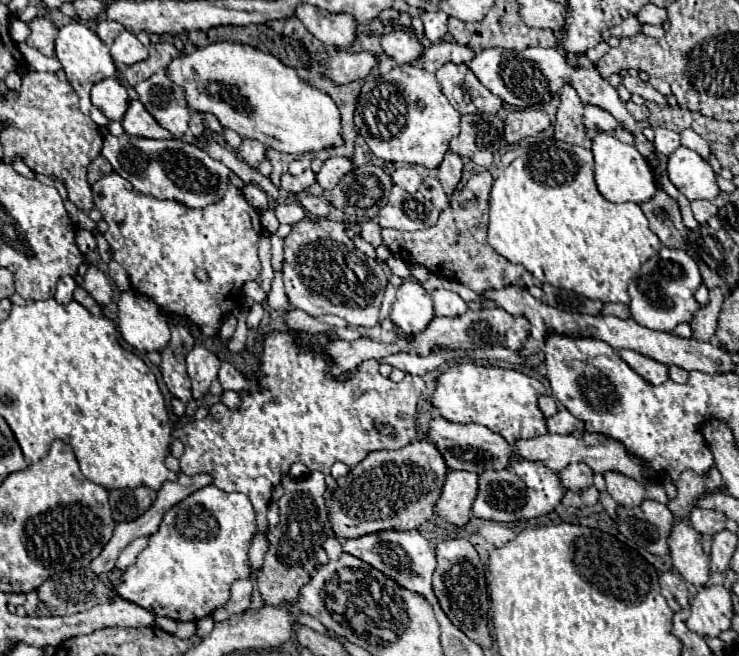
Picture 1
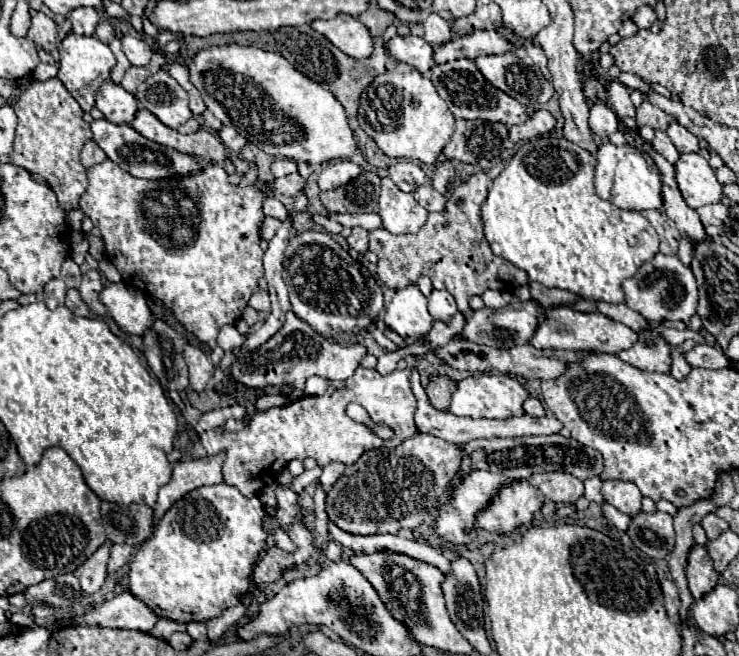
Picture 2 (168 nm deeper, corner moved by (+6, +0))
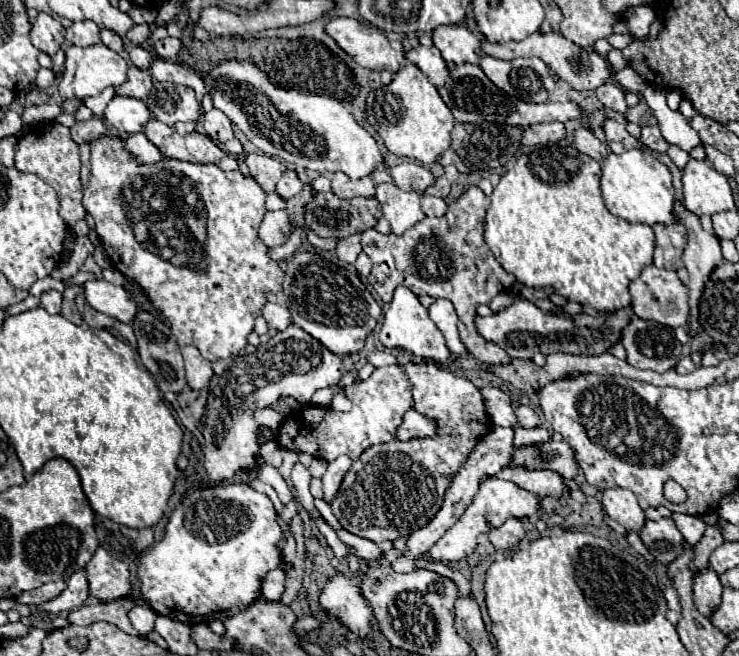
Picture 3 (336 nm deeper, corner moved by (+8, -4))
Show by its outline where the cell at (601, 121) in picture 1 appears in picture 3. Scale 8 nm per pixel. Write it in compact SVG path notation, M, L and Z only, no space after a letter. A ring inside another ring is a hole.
M606 120L606 122L604 122L604 132L606 132L606 140L608 140L608 142L620 142L620 144L624 144L624 148L628 148L628 150L638 146L638 140L636 140L632 134L628 134L628 130L624 128L624 124L620 124L620 122Z

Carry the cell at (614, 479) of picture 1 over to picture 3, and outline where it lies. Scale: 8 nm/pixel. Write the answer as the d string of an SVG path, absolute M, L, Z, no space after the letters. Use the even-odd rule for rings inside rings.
M610 488L602 492L602 504L606 514L622 524L626 530L640 532L644 528L644 510L638 506L636 496L626 488Z

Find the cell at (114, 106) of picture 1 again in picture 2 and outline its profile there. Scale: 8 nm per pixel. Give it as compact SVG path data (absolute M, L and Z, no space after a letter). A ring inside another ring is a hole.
M104 82L96 94L96 108L112 124L130 124L138 110L138 100L120 84Z

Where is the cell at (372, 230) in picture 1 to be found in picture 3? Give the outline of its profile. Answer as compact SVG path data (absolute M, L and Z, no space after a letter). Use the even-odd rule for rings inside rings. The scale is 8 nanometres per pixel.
M360 234L348 236L346 240L338 242L338 246L336 246L334 252L336 252L336 256L338 256L340 260L344 260L344 262L348 262L348 264L354 264L356 258L358 258L358 254L362 252L362 248L360 248Z

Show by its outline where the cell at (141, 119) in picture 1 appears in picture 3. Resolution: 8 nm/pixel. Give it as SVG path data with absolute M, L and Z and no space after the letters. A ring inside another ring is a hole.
M154 118L146 124L144 134L168 158L200 162L200 164L218 164L226 156L206 134L192 132L192 134L180 136L174 128Z

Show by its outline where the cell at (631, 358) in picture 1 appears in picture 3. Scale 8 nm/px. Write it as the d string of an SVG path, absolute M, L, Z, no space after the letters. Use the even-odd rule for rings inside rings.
M634 318L622 332L622 344L628 354L626 360L642 370L666 372L682 354L682 344L678 342L674 328L642 318Z

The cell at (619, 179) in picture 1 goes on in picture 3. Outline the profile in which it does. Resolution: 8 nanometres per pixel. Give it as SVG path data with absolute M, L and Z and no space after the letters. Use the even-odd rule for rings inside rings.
M640 148L624 150L622 154L608 154L608 158L602 162L602 196L606 208L626 222L638 222L648 226L674 222L672 210L676 194L672 184L672 172L654 154L642 152Z

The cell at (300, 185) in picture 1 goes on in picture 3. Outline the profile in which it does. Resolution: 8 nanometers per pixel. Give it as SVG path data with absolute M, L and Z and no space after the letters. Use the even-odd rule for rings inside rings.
M286 170L286 172L282 174L282 178L278 180L278 184L276 184L276 192L278 192L284 200L300 194L302 188L304 188L304 184L300 182L300 178L296 176L294 170Z

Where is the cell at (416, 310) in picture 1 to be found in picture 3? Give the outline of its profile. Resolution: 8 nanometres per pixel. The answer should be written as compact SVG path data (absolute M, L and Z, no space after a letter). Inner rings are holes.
M398 286L394 290L394 298L390 302L390 308L384 314L384 324L382 324L382 330L380 330L380 342L386 348L402 348L406 352L412 352L414 356L434 360L438 364L454 362L450 350L446 348L444 336L436 328L436 324L430 320L428 310L420 304L418 296L412 294L406 286Z

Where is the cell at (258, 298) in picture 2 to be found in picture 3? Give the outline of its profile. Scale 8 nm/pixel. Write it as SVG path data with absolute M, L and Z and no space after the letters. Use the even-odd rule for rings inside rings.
M268 302L262 310L262 316L266 318L268 326L272 326L276 330L284 330L284 328L290 326L290 312L280 304L270 304Z

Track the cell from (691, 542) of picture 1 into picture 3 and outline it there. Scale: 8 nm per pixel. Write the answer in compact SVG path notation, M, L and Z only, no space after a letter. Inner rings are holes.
M712 568L700 572L694 578L694 604L700 610L700 614L710 618L714 610L720 606L722 602L720 598L722 598L722 584L718 580L718 574Z

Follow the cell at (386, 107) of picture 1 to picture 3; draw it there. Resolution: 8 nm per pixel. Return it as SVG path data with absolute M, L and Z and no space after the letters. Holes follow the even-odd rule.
M404 64L388 86L378 88L372 98L368 96L366 114L372 128L382 136L386 148L396 156L406 156L428 166L450 148L454 116L438 90L428 82L426 74L414 64Z

